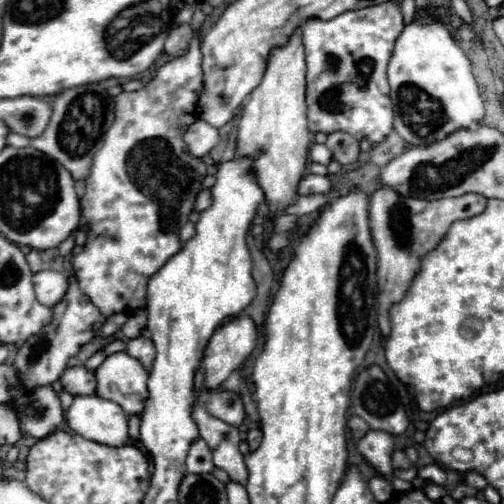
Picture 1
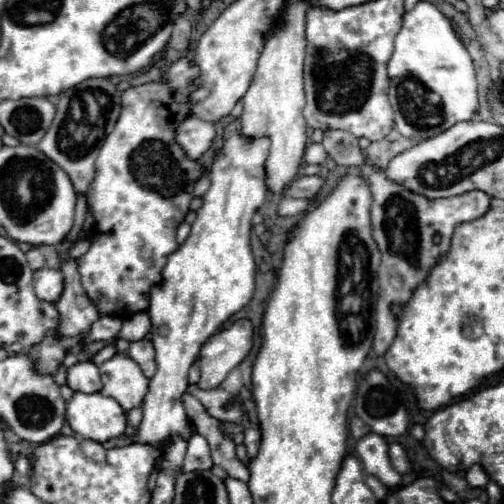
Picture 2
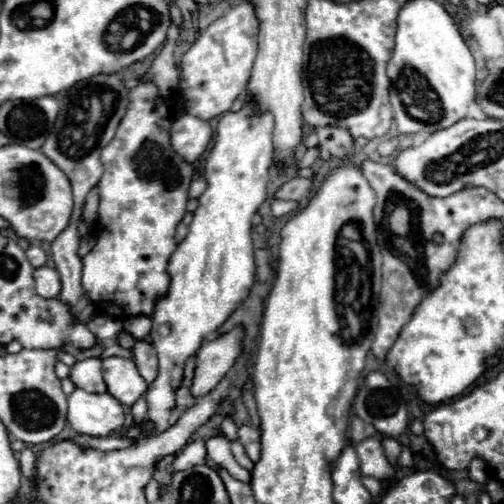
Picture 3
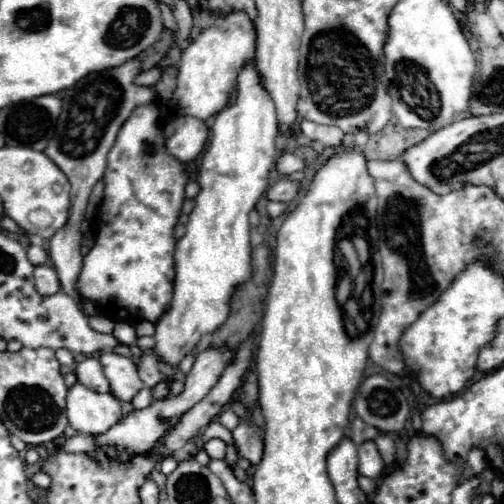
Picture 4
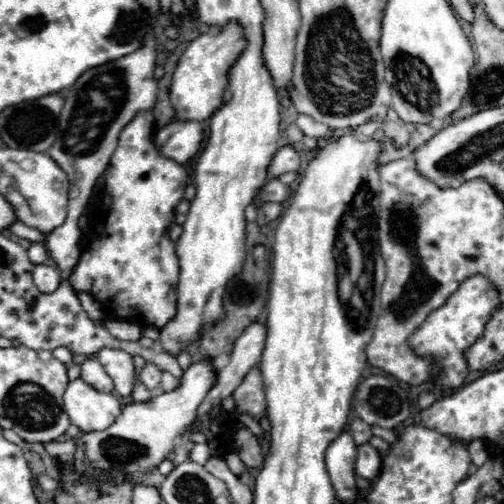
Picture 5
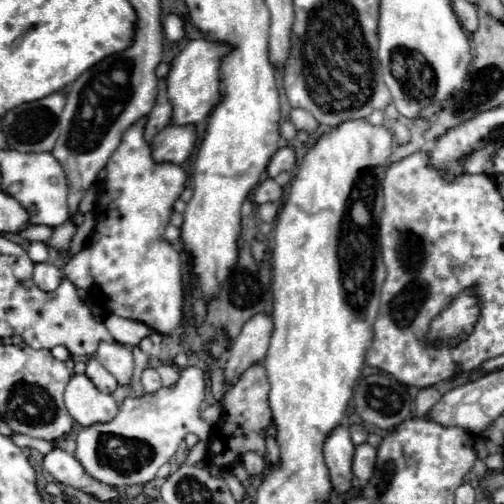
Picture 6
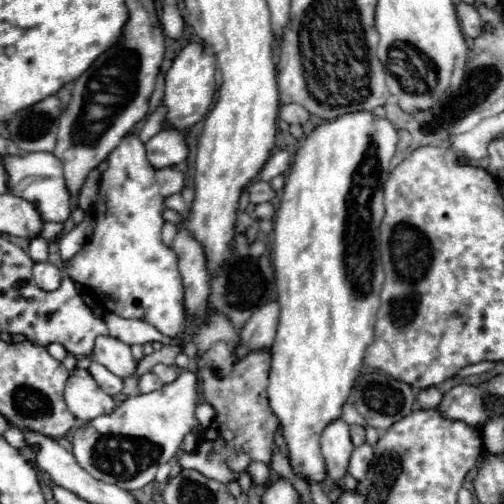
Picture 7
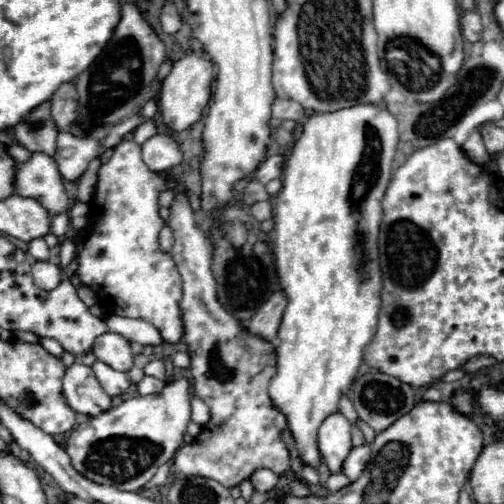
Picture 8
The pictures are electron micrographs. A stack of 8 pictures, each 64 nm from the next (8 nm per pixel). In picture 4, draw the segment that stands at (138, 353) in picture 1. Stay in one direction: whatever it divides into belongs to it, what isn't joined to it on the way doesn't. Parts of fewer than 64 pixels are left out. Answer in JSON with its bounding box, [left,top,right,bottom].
[138,350,162,388]

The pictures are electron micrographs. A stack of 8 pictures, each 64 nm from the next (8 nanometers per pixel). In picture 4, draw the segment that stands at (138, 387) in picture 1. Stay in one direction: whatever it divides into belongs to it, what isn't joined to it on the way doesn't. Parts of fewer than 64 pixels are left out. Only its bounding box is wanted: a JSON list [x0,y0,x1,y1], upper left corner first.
[100,350,144,402]

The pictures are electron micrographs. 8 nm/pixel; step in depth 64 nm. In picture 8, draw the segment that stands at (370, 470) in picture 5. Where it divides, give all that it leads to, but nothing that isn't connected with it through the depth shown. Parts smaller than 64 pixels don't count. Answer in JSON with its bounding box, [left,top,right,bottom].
[344,444,370,480]

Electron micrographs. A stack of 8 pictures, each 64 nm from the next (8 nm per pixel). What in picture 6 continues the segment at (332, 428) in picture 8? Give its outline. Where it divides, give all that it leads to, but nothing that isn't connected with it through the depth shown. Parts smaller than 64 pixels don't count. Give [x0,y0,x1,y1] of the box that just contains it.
[324,426,354,494]

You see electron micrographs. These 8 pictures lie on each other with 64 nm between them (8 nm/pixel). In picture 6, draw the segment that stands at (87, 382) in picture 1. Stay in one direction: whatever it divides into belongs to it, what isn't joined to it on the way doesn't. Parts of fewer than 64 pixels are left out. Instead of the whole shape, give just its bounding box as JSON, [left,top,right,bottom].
[84,358,118,394]

